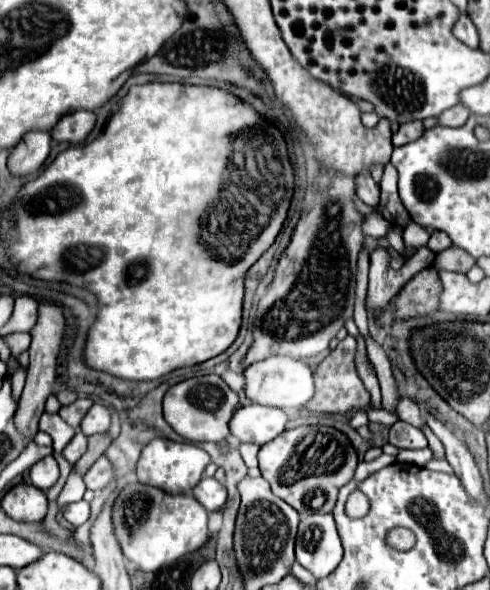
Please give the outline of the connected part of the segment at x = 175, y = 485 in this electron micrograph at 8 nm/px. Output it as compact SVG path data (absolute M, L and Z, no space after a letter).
M155 438L143 448L139 456L137 478L149 486L159 486L167 494L183 494L197 486L209 462L211 462L209 454L191 442L173 442L173 440Z

